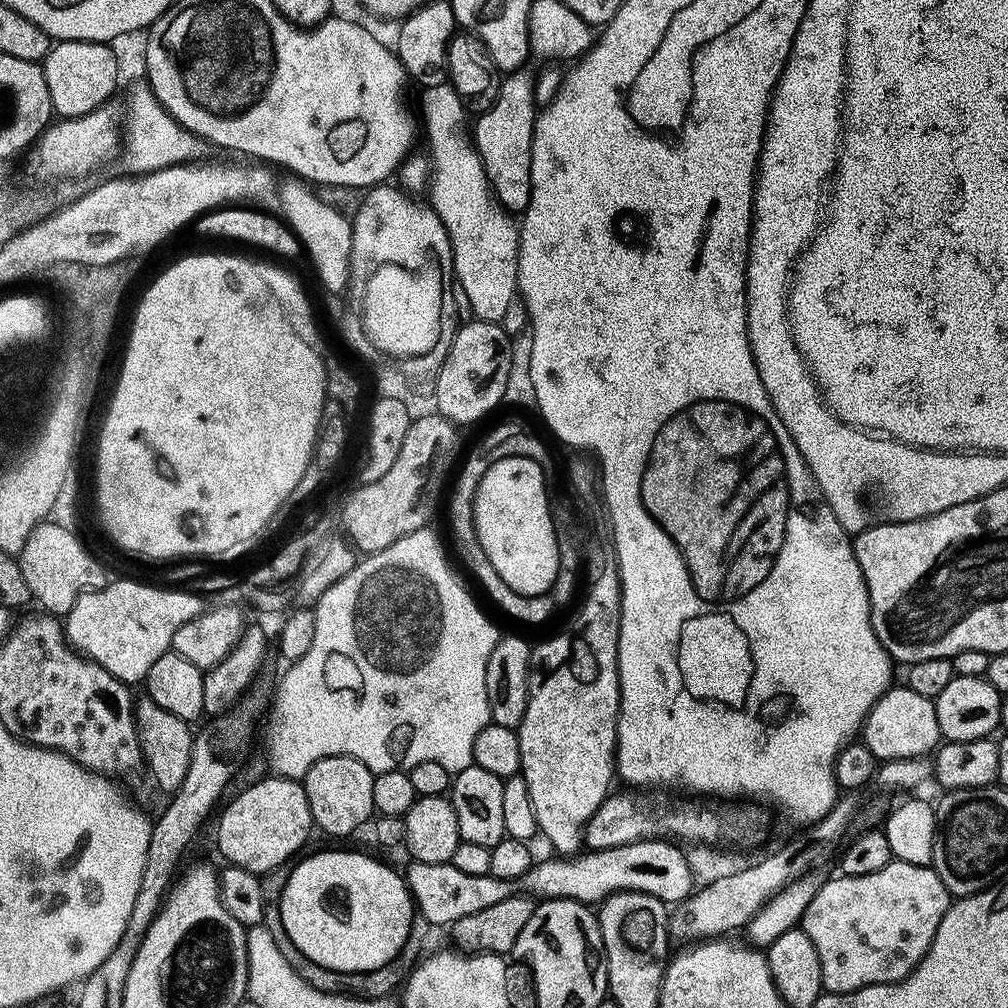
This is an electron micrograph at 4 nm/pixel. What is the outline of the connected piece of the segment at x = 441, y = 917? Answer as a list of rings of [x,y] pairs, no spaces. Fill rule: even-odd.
[[[411,861],[409,865],[408,870],[404,872],[405,884],[412,893],[419,915],[432,926],[450,926],[458,918],[464,918],[478,910],[487,910],[489,906],[502,902],[502,898],[510,898],[518,892],[517,881],[494,878],[490,874],[482,877],[465,874],[450,862],[440,864]]]

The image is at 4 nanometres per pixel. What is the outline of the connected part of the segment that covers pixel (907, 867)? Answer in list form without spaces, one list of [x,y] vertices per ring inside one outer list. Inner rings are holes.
[[[893,858],[878,874],[862,874],[862,878],[837,875],[835,879],[825,879],[799,922],[810,942],[814,942],[814,950],[818,950],[824,992],[839,994],[857,992],[871,984],[899,984],[922,962],[930,942],[934,942],[938,922],[946,914],[950,897],[942,878],[931,866],[914,866]]]

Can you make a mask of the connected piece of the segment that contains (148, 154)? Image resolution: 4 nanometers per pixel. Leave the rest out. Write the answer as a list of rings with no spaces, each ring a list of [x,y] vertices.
[[[133,83],[130,89],[128,116],[126,112],[122,120],[122,157],[129,173],[154,172],[176,164],[196,162],[204,156],[205,145],[161,106],[147,83]]]

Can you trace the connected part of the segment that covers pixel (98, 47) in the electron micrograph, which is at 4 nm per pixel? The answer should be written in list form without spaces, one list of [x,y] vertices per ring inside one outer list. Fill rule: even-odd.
[[[61,40],[49,47],[42,61],[53,111],[63,119],[84,116],[105,105],[119,85],[122,65],[107,43],[99,40]]]

